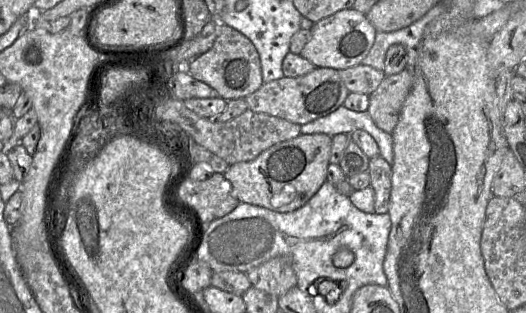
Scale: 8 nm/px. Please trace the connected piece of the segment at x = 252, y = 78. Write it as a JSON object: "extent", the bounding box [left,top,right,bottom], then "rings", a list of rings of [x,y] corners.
{"extent":[189,23,264,100],"rings":[[[221,23],[218,35],[212,47],[190,62],[189,73],[195,79],[209,85],[218,93],[219,97],[225,100],[245,98],[264,84],[262,80],[260,57],[253,43],[240,31]]]}

